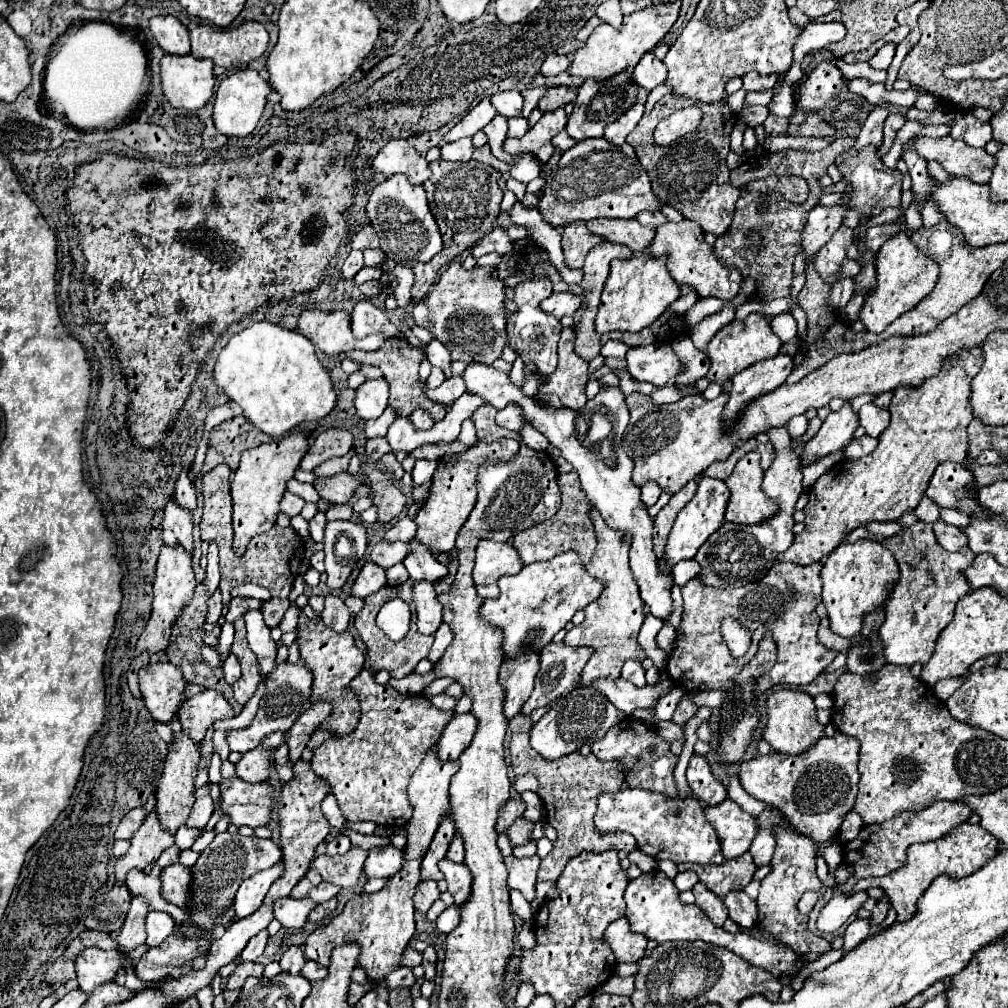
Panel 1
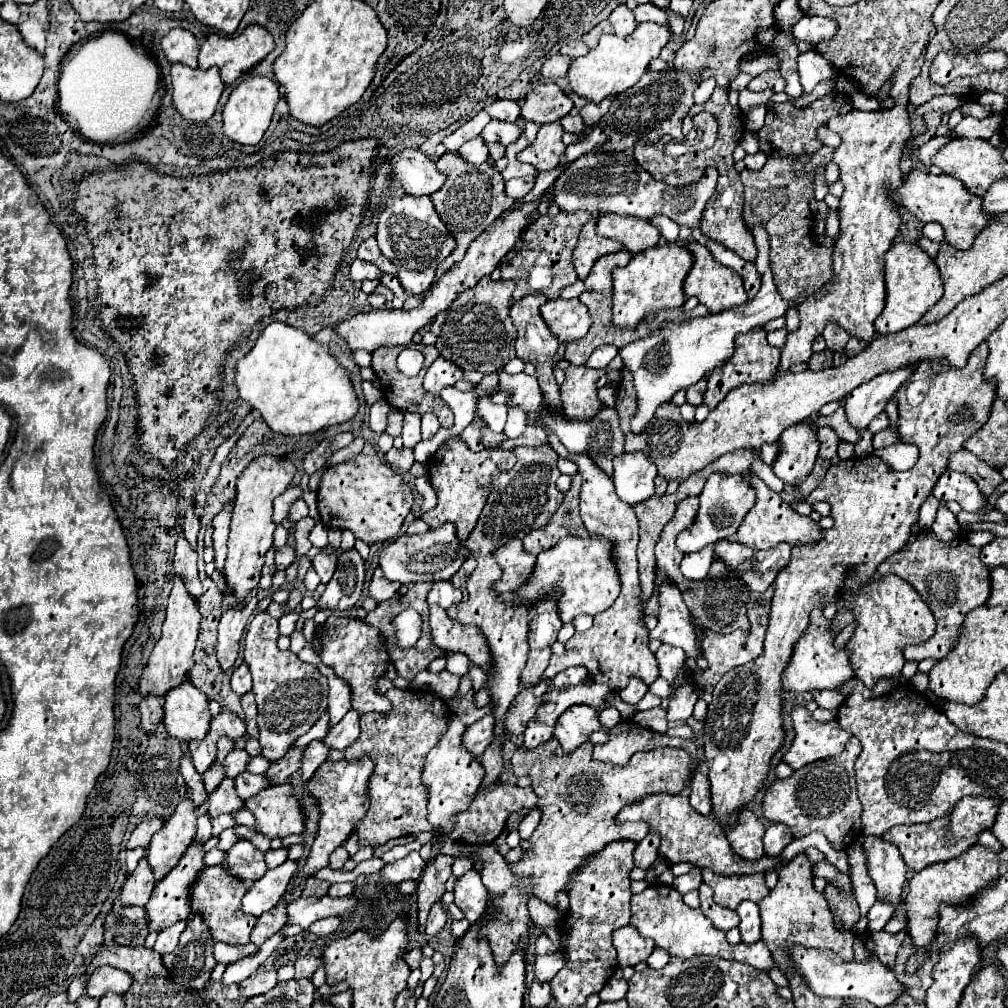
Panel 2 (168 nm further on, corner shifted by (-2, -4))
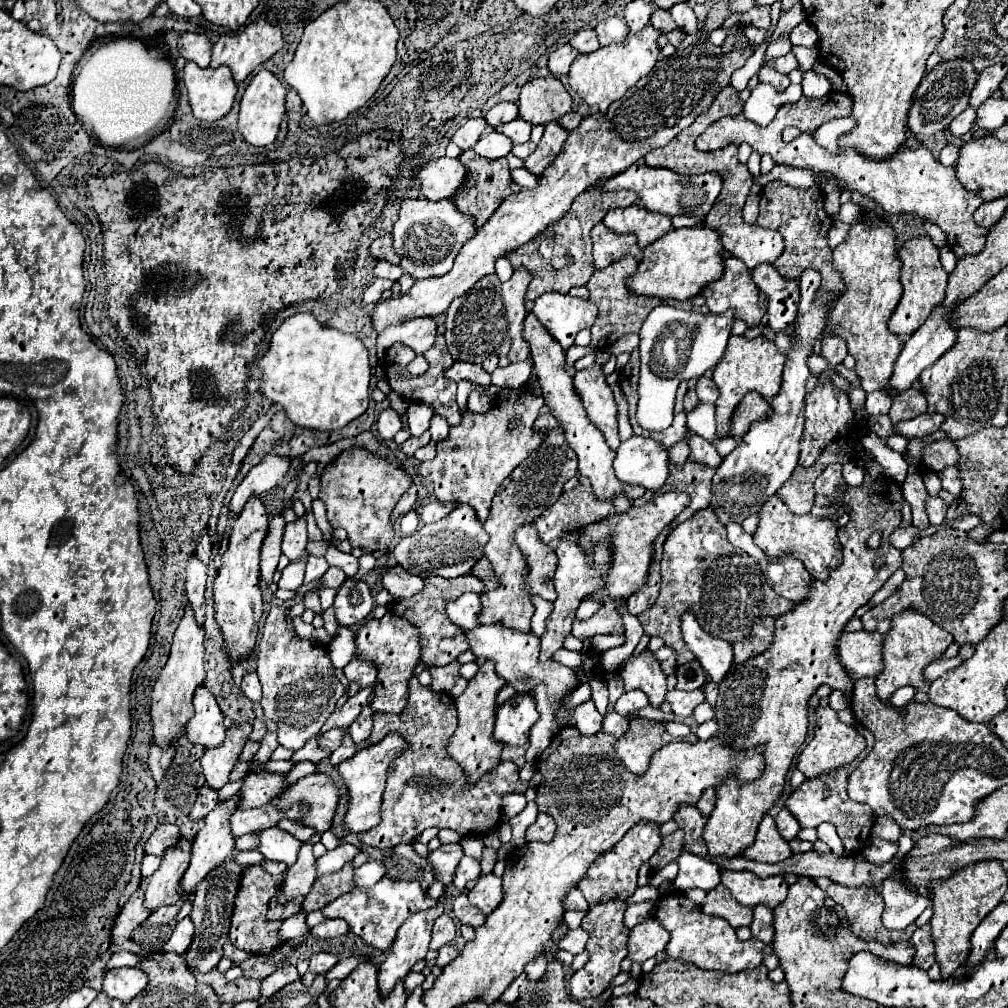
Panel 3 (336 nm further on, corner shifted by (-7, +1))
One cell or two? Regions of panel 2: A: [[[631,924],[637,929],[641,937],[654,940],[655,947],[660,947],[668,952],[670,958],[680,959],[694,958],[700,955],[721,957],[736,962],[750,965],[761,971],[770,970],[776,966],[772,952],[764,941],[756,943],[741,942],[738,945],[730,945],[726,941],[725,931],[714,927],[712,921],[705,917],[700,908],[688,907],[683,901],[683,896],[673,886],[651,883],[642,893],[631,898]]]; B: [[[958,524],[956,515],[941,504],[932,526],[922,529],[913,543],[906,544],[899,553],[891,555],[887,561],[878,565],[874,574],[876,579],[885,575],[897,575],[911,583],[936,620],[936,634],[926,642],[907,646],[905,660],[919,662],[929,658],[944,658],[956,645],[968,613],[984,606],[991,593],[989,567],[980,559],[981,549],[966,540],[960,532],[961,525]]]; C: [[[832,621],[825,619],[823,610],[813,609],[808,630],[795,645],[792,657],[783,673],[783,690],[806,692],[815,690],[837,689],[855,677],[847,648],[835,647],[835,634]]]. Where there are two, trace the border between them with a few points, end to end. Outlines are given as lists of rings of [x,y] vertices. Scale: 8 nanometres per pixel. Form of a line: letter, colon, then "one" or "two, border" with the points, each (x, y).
A: one
B: two, border (929, 527), (945, 542), (961, 534)
C: one

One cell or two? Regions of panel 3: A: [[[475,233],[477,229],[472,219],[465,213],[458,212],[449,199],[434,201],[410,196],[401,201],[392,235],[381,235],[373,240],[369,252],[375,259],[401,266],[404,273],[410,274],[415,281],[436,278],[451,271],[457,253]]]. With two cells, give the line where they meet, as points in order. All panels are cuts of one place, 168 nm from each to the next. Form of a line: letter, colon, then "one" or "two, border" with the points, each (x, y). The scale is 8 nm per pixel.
A: two, border (392, 235), (391, 249), (399, 257), (399, 264)

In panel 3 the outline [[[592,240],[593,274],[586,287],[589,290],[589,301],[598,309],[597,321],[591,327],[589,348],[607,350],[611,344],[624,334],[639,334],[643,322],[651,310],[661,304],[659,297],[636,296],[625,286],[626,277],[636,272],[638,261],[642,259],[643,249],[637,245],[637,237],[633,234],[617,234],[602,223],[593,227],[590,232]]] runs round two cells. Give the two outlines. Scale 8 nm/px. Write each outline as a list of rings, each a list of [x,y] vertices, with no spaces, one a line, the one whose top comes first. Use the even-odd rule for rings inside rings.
[[[602,223],[593,227],[590,232],[592,240],[593,268],[601,270],[623,256],[633,256],[640,261],[643,249],[637,245],[637,237],[633,234],[617,234]]]
[[[623,256],[621,259],[613,261],[605,269],[594,270],[589,278],[586,287],[589,290],[589,301],[596,304],[598,309],[597,321],[591,327],[591,342],[589,348],[598,348],[598,350],[607,350],[611,344],[619,340],[624,334],[639,334],[643,322],[651,310],[661,304],[663,300],[659,297],[636,296],[629,292],[625,286],[626,277],[636,272],[638,260],[633,256]]]

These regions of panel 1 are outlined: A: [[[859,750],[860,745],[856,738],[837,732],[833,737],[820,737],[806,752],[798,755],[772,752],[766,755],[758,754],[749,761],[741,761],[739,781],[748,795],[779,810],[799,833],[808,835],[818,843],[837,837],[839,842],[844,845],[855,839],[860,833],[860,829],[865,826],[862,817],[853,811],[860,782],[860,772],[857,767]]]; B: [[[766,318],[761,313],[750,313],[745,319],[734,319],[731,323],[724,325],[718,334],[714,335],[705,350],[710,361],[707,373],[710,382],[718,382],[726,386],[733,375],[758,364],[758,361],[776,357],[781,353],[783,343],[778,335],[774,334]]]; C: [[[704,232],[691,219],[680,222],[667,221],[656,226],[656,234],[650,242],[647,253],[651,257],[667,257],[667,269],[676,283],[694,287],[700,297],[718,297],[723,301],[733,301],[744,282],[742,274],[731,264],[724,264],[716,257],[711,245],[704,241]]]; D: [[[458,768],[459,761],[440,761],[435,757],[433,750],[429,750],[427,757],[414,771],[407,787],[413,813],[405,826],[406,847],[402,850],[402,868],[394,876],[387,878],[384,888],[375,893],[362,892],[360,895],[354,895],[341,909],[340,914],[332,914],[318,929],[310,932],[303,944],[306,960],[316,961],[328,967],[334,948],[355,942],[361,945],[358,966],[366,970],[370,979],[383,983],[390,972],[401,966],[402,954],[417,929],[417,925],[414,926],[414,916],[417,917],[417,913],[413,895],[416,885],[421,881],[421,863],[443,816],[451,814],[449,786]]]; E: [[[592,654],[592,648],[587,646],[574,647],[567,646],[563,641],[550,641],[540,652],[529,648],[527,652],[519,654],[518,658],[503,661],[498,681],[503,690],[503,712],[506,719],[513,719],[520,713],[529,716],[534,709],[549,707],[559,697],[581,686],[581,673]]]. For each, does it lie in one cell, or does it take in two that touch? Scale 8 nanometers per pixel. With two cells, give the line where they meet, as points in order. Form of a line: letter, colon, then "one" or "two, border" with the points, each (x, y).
A: two, border (852, 810), (849, 810), (842, 817), (837, 836)
B: one
C: one
D: one
E: two, border (539, 652), (539, 668), (529, 697), (521, 706), (521, 712)

